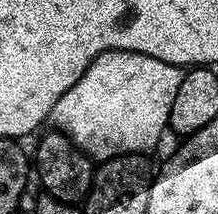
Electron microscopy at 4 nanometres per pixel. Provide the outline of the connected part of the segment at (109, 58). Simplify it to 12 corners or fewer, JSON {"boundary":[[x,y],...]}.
{"boundary":[[135,51],[88,65],[49,122],[95,161],[150,153],[183,68]]}

